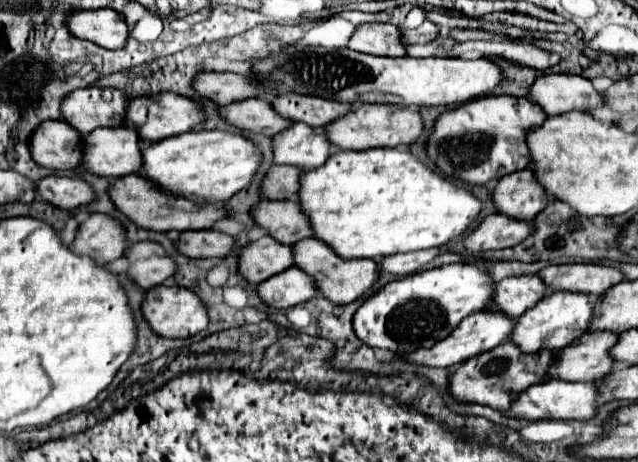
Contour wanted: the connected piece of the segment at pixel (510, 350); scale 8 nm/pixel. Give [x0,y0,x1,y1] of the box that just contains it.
[448,342,554,410]

